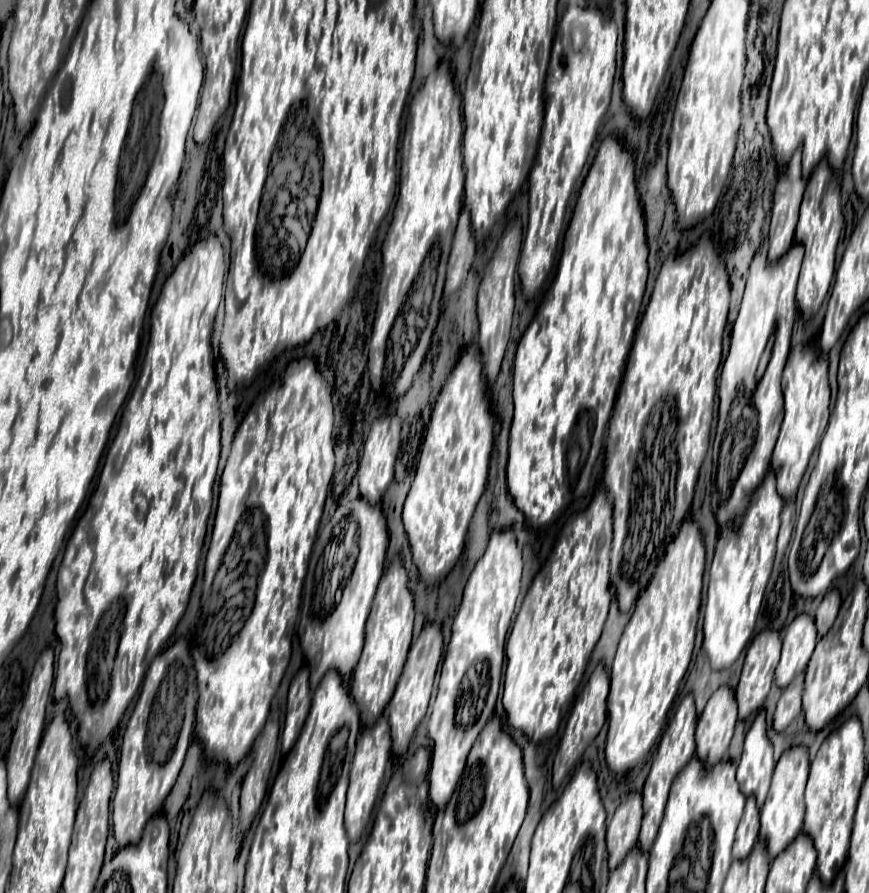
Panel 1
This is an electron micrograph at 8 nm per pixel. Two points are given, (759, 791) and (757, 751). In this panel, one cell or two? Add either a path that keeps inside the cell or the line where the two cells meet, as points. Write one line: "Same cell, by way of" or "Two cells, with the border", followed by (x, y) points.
Same cell, by way of (762, 786), (759, 774)

